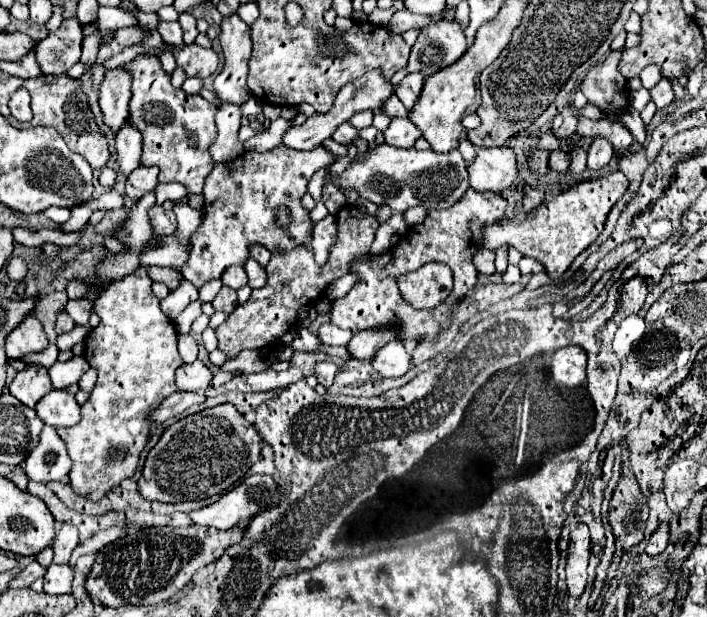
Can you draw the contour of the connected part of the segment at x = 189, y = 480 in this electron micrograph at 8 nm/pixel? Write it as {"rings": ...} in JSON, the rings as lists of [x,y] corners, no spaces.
{"rings":[[[220,404],[216,408],[202,410],[198,414],[186,416],[178,422],[174,422],[158,440],[158,444],[150,450],[142,478],[138,480],[140,494],[146,500],[156,500],[156,502],[186,502],[186,500],[204,500],[216,494],[224,494],[232,490],[246,472],[258,462],[262,450],[262,438],[258,430],[244,420],[244,416],[232,406],[232,404]]]}

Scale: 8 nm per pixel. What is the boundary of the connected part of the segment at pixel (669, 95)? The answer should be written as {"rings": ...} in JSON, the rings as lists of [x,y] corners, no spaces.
{"rings":[[[662,78],[662,80],[650,90],[650,94],[652,94],[652,100],[654,100],[654,104],[656,104],[658,108],[666,108],[666,106],[674,100],[674,90],[672,90],[672,84],[670,84],[668,78]]]}

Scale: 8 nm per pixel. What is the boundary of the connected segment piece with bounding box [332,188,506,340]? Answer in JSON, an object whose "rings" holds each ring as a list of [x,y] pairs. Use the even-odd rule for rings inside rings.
{"rings":[[[468,190],[456,206],[446,210],[432,210],[426,218],[426,222],[412,226],[404,236],[400,236],[400,242],[396,248],[384,252],[384,254],[368,254],[362,256],[356,264],[352,264],[350,272],[360,274],[362,282],[358,282],[346,296],[332,302],[332,324],[340,328],[350,328],[354,332],[366,330],[366,328],[378,328],[378,326],[400,326],[404,340],[432,340],[438,336],[440,328],[446,328],[450,324],[450,308],[460,302],[462,296],[466,296],[474,286],[478,278],[478,270],[472,264],[472,256],[482,248],[482,228],[488,224],[496,224],[502,220],[506,208],[506,200],[496,192],[476,192]],[[426,262],[440,262],[450,266],[454,272],[454,288],[444,300],[444,304],[436,308],[424,308],[418,310],[412,304],[406,304],[406,300],[400,296],[396,286],[396,276],[412,272]]]}

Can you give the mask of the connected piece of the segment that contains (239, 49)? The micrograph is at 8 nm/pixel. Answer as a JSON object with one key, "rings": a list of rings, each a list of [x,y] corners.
{"rings":[[[230,16],[222,20],[220,44],[224,52],[224,68],[214,78],[214,94],[218,102],[244,104],[252,92],[246,86],[248,60],[252,52],[250,26],[240,20],[240,16]]]}

